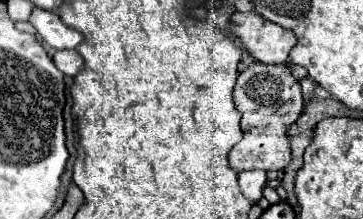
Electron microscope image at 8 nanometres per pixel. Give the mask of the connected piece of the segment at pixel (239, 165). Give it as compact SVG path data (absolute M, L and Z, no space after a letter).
M256 62L248 66L236 80L234 86L234 104L242 114L242 134L244 138L232 148L230 164L236 172L246 168L262 170L284 170L290 164L290 142L286 130L300 118L304 108L304 98L298 78L292 76L292 70L284 64L272 66Z

